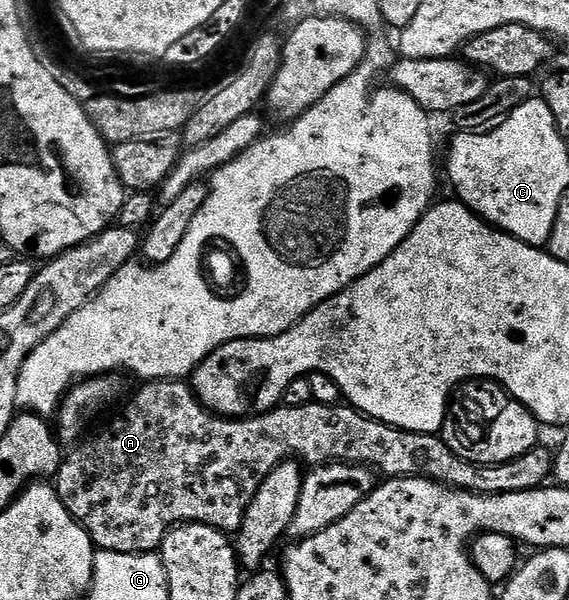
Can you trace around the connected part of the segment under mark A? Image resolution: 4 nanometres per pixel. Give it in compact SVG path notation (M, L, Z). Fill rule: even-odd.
M186 380L177 381L147 381L135 394L131 397L131 402L112 419L111 425L104 427L100 433L95 433L91 438L80 440L74 446L75 449L66 454L63 458L63 466L59 469L59 474L53 478L55 490L59 492L61 503L65 503L65 507L69 511L69 515L73 515L73 519L78 525L86 529L87 534L91 537L91 543L96 550L104 549L105 551L117 551L118 553L153 553L162 546L165 535L169 530L177 525L196 521L202 525L208 525L214 529L219 529L222 533L234 535L238 533L241 523L245 519L245 511L249 507L249 503L253 503L253 495L257 495L257 487L261 487L261 483L265 483L265 475L269 475L269 471L273 471L273 467L277 467L282 461L290 461L298 459L304 466L318 467L320 465L366 465L370 467L376 474L382 475L384 478L393 477L427 477L430 481L439 481L443 485L450 485L452 489L464 489L470 493L516 493L517 491L529 491L530 489L538 489L546 486L553 477L553 453L552 450L543 449L544 447L536 447L525 451L525 455L521 455L512 461L506 461L503 465L474 465L471 461L466 461L458 457L453 450L447 446L447 442L442 436L433 433L414 433L408 429L394 429L391 425L386 425L380 421L374 421L372 417L367 417L360 413L358 409L347 403L338 405L317 405L309 404L301 407L293 407L292 405L283 405L276 407L269 413L261 413L257 417L221 417L218 413L213 413L206 409L199 402L191 390L190 384Z

